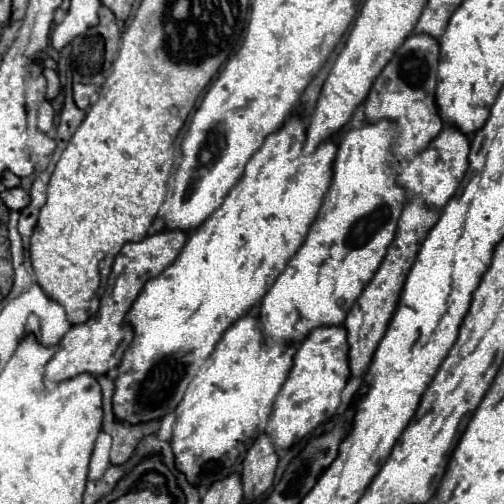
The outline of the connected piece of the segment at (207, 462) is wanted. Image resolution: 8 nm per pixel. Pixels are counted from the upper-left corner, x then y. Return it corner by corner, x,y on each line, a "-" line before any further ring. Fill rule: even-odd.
246,314
224,332
212,356
200,366
176,408
170,442
174,466
198,490
208,490
214,482
232,474
238,456
252,446
256,432
264,432
274,406
274,396
280,392
292,368
296,348
262,348
262,334
256,324
258,320
252,314

